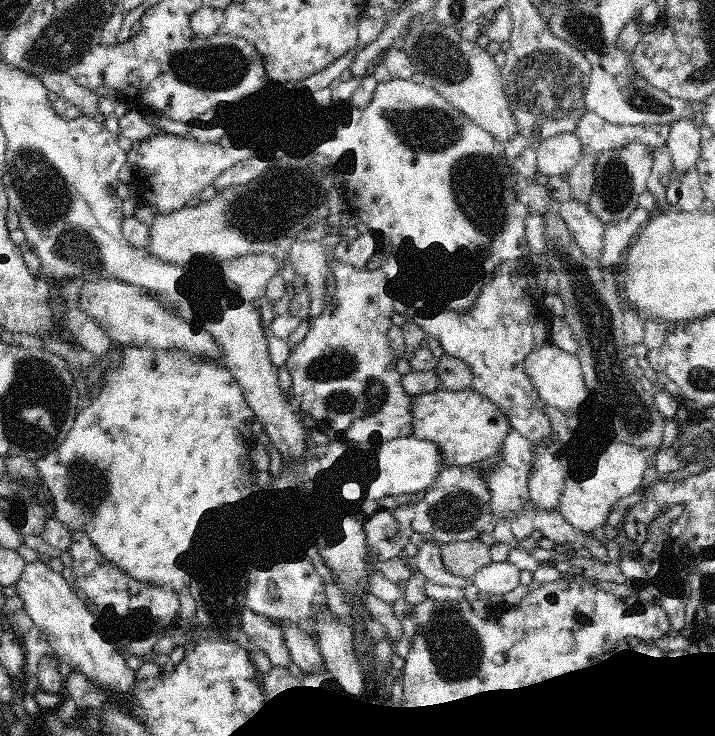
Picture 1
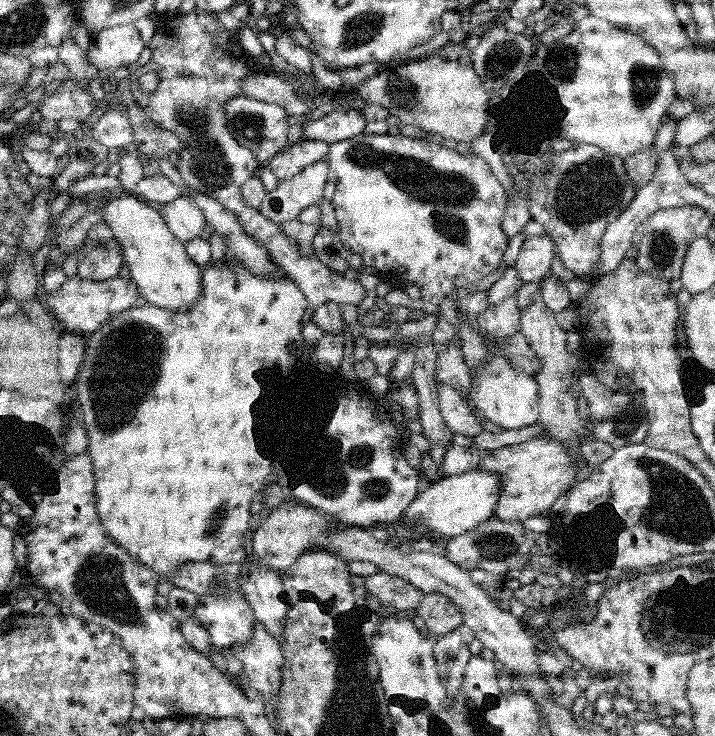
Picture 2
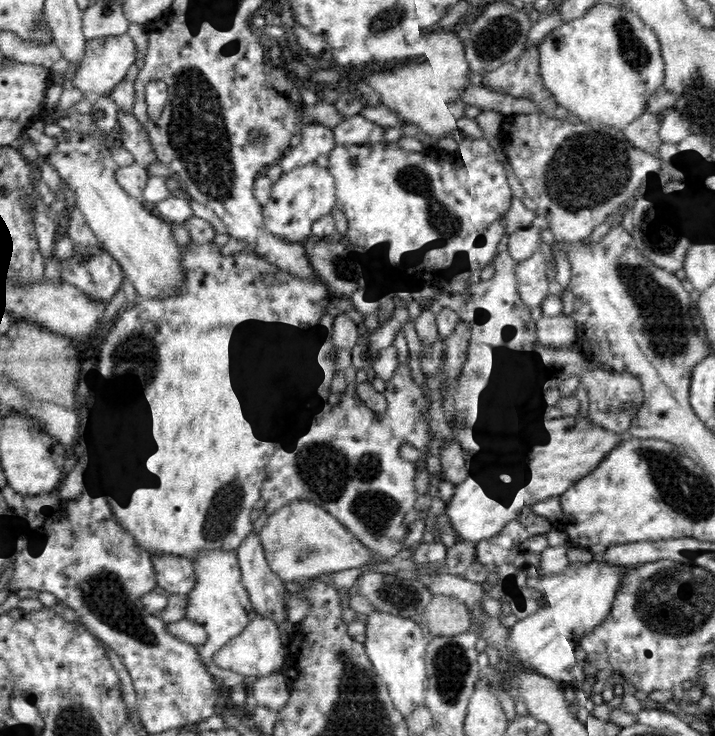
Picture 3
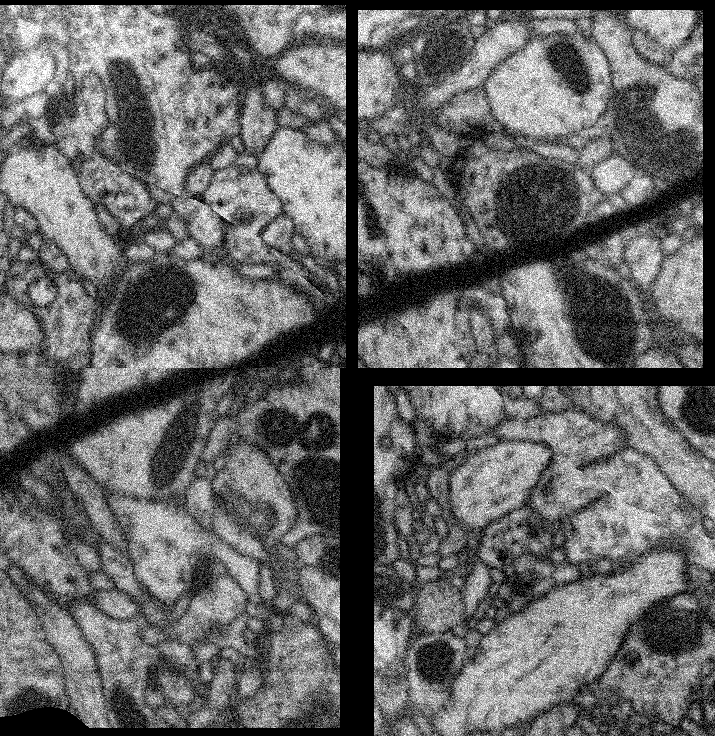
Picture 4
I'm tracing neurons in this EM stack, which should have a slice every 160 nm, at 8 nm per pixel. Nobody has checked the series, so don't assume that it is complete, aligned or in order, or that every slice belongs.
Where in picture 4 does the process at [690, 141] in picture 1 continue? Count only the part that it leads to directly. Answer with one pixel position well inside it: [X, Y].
[644, 258]

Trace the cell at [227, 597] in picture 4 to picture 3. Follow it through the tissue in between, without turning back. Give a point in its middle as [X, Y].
[257, 652]

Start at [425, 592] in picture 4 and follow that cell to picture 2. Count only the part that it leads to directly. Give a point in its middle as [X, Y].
[441, 616]

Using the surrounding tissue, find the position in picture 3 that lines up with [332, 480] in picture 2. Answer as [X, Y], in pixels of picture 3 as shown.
[336, 493]

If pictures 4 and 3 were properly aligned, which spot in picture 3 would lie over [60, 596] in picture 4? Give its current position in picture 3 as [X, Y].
[108, 620]

